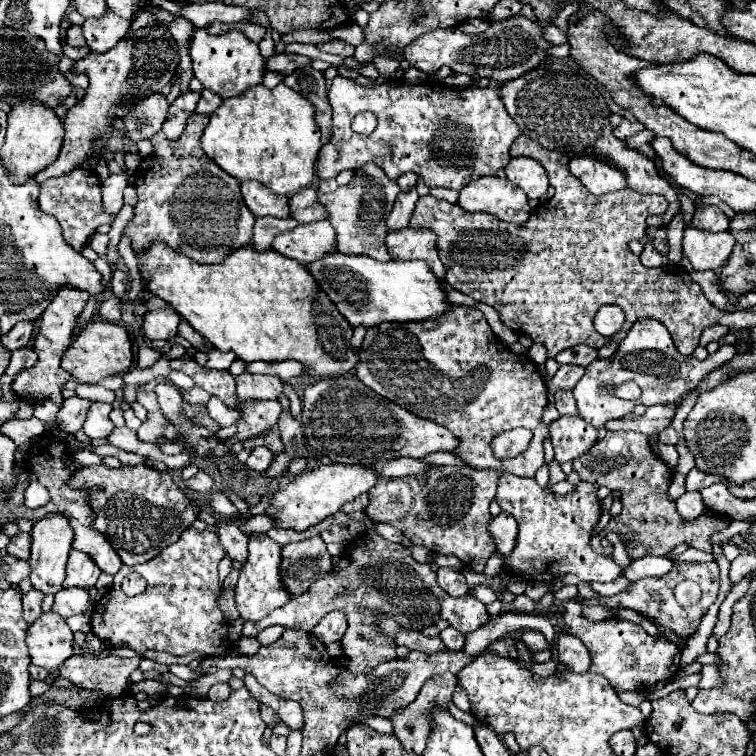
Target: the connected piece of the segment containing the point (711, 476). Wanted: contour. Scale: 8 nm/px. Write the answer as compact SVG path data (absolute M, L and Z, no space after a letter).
M695 467L695 469L691 469L691 471L687 473L687 483L685 483L685 487L687 487L687 491L699 491L701 487L709 487L709 485L719 483L719 481L725 483L725 477L719 475L719 473L697 471L697 467Z

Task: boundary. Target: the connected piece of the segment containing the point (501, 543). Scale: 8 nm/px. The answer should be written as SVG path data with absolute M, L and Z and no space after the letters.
M501 511L499 515L491 517L487 531L493 537L493 543L497 545L499 553L507 555L509 551L513 551L515 539L517 539L517 521L513 519L513 515Z

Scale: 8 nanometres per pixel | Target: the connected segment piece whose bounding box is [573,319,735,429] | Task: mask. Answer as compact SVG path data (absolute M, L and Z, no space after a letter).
M643 319L637 321L627 337L619 343L617 351L609 359L597 359L587 369L581 381L575 385L573 393L577 399L579 415L593 425L595 429L601 429L611 419L621 419L629 413L633 413L633 407L637 401L621 401L611 391L605 391L603 387L615 387L625 381L635 381L641 387L639 403L659 405L659 403L679 403L687 391L693 391L701 379L705 379L711 371L723 367L727 361L731 361L735 355L735 347L723 345L717 349L717 353L709 355L705 361L697 361L695 357L683 357L669 339L669 331L665 331L665 325L655 319Z

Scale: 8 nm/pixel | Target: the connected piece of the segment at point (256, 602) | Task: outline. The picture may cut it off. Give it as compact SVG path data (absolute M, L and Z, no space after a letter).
M259 531L253 533L249 537L249 559L241 569L239 583L235 587L235 601L243 619L259 621L267 617L273 609L283 607L291 599L291 595L281 587L279 567L281 567L281 545L271 541L265 533L259 533Z

